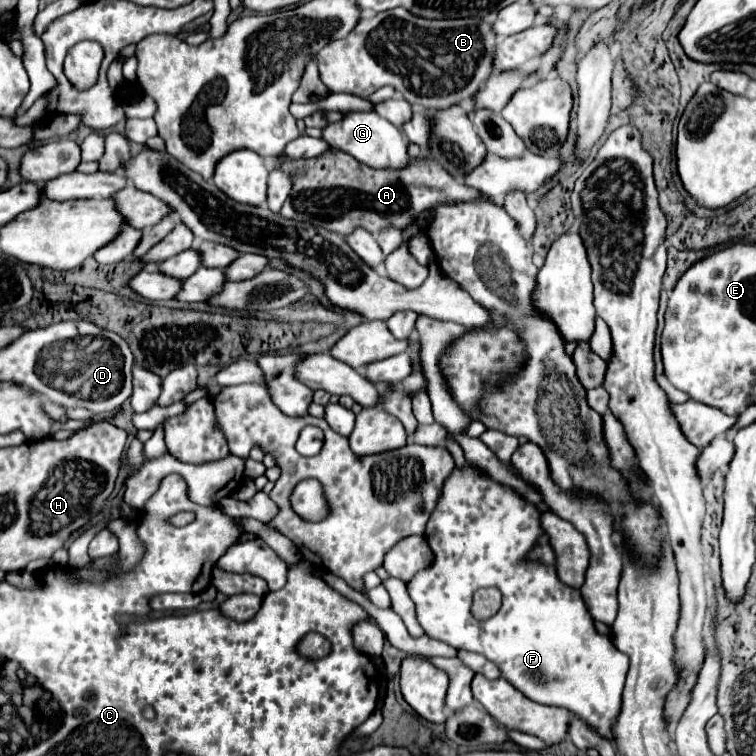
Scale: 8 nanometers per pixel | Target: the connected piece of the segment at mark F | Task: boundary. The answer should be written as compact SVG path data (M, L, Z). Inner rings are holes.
M466 466L464 470L454 468L444 484L438 506L426 524L426 538L434 550L434 562L408 582L408 592L416 604L418 622L430 638L442 640L456 650L484 654L526 698L538 704L566 708L584 720L590 730L612 740L612 724L622 706L628 658L612 644L610 636L602 636L594 630L594 620L586 614L580 590L562 584L552 566L524 560L542 534L538 518L540 512L518 498L514 490L502 488L472 466ZM488 586L498 586L502 590L502 606L488 620L472 620L472 594Z

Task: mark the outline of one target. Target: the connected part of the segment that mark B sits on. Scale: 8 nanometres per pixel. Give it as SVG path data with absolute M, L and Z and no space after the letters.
M402 8L378 12L370 18L360 18L358 26L340 40L332 40L316 54L318 72L322 84L330 94L346 92L360 98L368 98L382 86L392 86L406 102L420 104L426 110L446 110L476 94L480 84L492 74L492 54L496 46L496 34L490 24L476 18L452 18L452 20L426 20L410 14Z

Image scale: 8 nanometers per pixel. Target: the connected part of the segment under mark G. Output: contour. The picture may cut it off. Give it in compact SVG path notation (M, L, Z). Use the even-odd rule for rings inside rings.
M348 112L344 120L330 124L328 128L322 130L322 140L326 140L332 148L338 148L342 152L352 154L358 162L372 166L376 170L384 168L394 168L402 170L402 166L410 164L410 156L406 152L406 142L396 126L380 118L376 112Z

